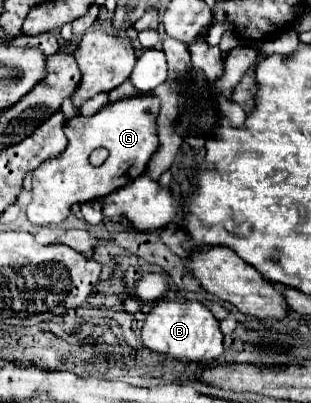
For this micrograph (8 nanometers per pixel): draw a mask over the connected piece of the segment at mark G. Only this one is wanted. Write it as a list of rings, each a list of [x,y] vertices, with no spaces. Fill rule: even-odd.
[[[138,95],[108,103],[92,117],[78,115],[68,119],[64,125],[64,133],[68,137],[66,151],[32,173],[32,203],[28,205],[28,219],[36,225],[56,225],[68,217],[74,203],[106,197],[108,191],[120,189],[130,183],[130,179],[140,177],[146,171],[146,163],[158,149],[156,117],[159,111],[157,97]],[[96,147],[106,147],[110,151],[102,167],[94,167],[88,161]]]

